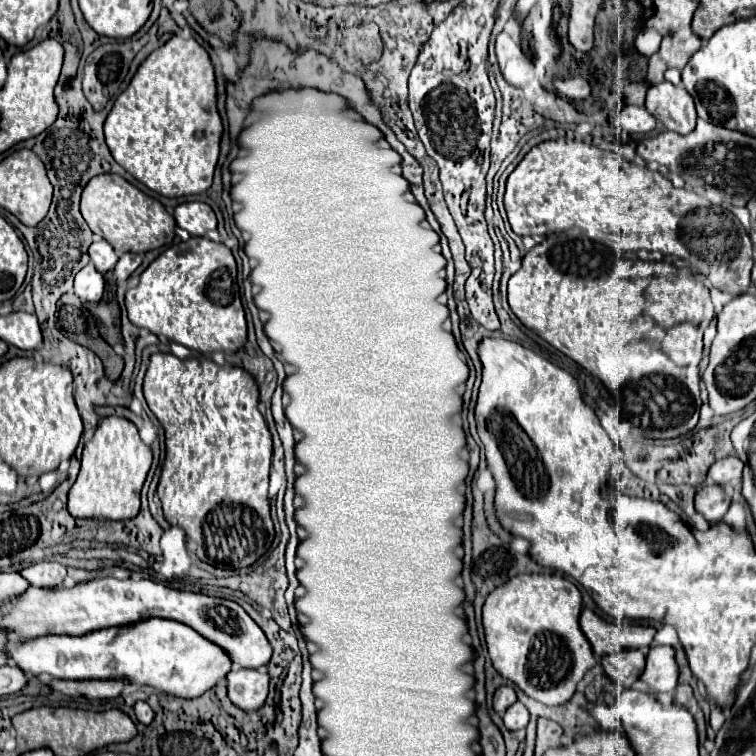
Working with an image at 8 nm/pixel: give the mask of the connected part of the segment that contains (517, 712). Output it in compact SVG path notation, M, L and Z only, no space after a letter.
M514 702L510 706L510 710L504 712L504 724L506 724L508 730L526 728L528 720L530 720L530 712L528 712L528 708L522 702Z

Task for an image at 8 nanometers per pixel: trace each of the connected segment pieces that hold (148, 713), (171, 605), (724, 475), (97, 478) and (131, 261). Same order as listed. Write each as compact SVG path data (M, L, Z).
M142 700L134 704L134 712L136 712L138 722L142 722L142 724L150 724L152 718L154 718L154 712L152 712L152 708L148 706L148 702L142 702Z
M112 576L90 580L76 584L74 588L56 588L42 590L30 588L26 596L12 602L10 614L4 616L2 626L10 632L22 634L22 638L38 638L48 634L70 634L82 636L92 630L108 628L108 626L124 626L130 622L138 622L142 618L158 616L178 620L182 624L192 626L202 636L218 642L230 658L234 658L236 666L242 668L260 668L266 666L272 658L272 646L262 632L262 628L248 616L248 612L226 598L214 598L206 594L194 594L186 590L174 590L154 580L118 580Z
M736 452L726 456L726 458L720 458L716 460L712 466L710 466L710 472L708 472L708 480L712 480L714 484L720 484L720 486L726 486L730 484L732 480L740 478L742 476L742 460L738 460Z
M120 416L102 418L82 452L78 480L68 494L68 510L76 518L128 520L140 510L140 490L152 464L152 450L142 442L138 428Z
M122 254L116 268L114 268L114 276L116 276L116 284L118 284L118 298L122 302L122 294L126 290L128 278L130 274L142 264L142 256L140 254Z

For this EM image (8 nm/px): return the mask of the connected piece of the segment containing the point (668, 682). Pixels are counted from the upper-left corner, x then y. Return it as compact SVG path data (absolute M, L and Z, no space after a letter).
M654 646L646 656L646 668L640 676L654 694L670 692L678 684L678 666L672 646Z

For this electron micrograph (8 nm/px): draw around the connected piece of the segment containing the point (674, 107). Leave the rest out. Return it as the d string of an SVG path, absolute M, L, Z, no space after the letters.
M670 82L648 88L646 110L650 110L650 114L668 130L678 134L688 134L696 126L696 108L690 94Z

